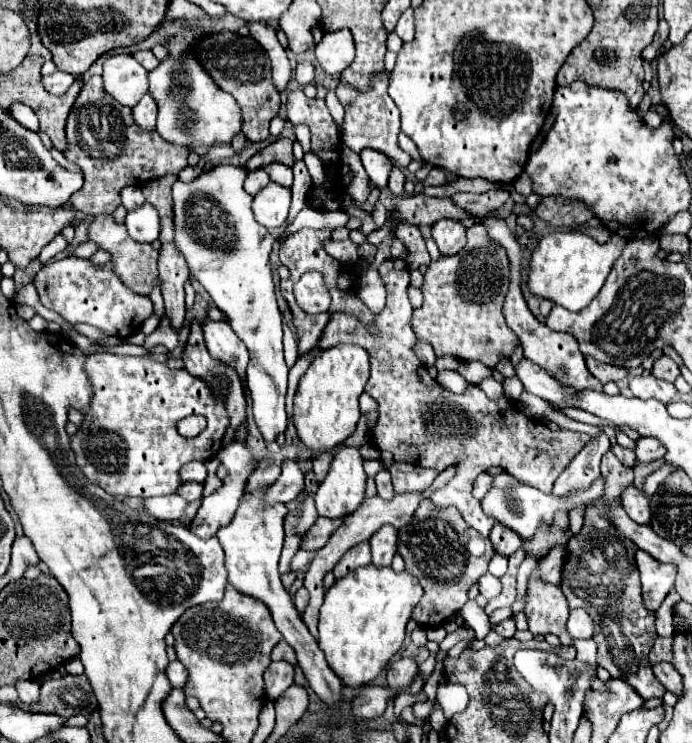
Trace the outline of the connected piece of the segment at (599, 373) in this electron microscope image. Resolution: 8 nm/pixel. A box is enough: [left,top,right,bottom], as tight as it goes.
[586,356,628,382]

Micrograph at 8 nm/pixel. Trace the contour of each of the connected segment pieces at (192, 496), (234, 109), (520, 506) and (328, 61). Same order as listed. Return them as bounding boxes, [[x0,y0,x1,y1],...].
[[176,482,202,502],[148,26,242,146],[480,472,602,540],[316,30,354,74]]

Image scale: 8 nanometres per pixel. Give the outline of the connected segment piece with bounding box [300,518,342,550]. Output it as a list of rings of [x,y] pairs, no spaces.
[[[318,518],[316,524],[300,536],[300,548],[302,548],[302,550],[316,550],[316,548],[322,548],[322,544],[326,544],[326,540],[330,538],[332,530],[338,528],[340,524],[342,524],[342,520]]]

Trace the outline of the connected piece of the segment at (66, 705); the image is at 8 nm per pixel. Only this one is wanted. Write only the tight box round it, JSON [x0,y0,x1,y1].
[14,674,96,716]

